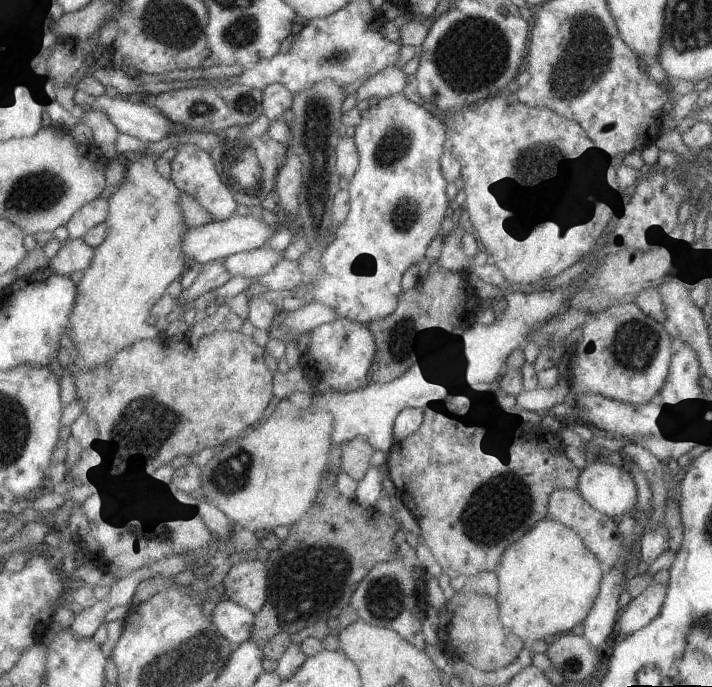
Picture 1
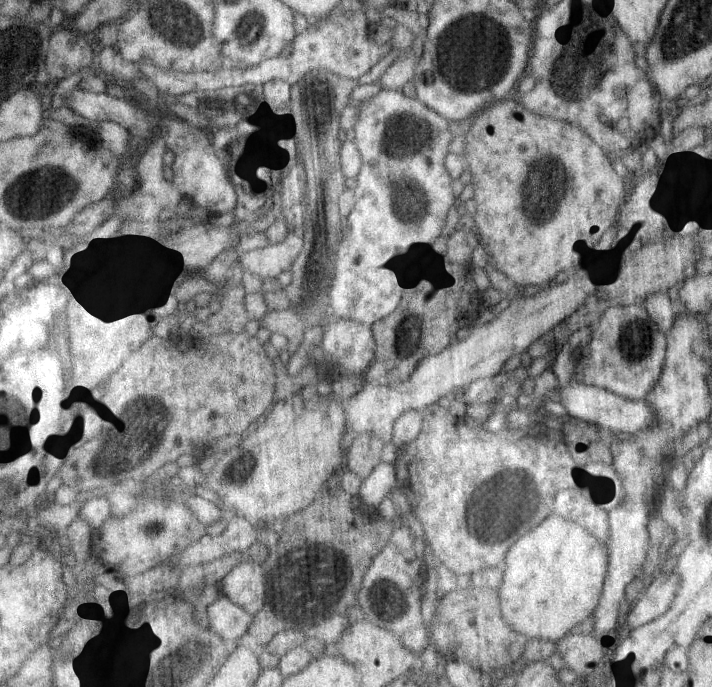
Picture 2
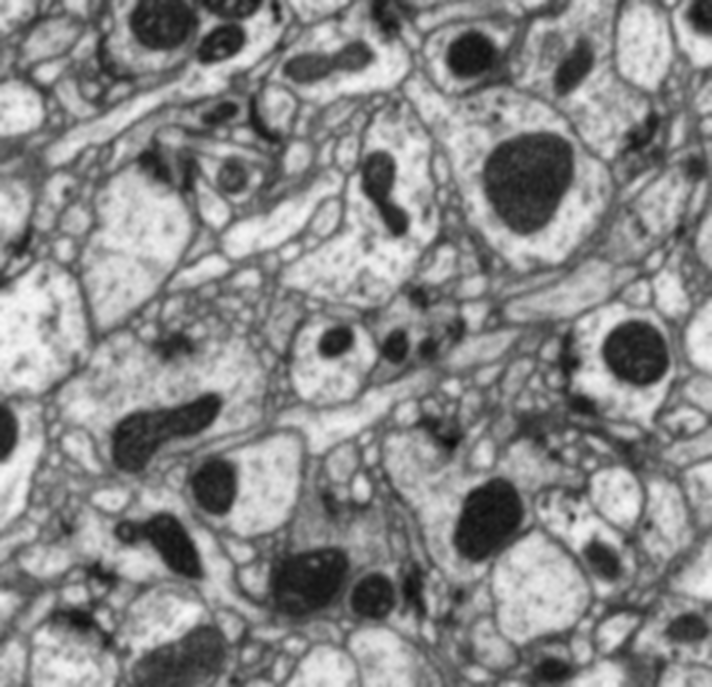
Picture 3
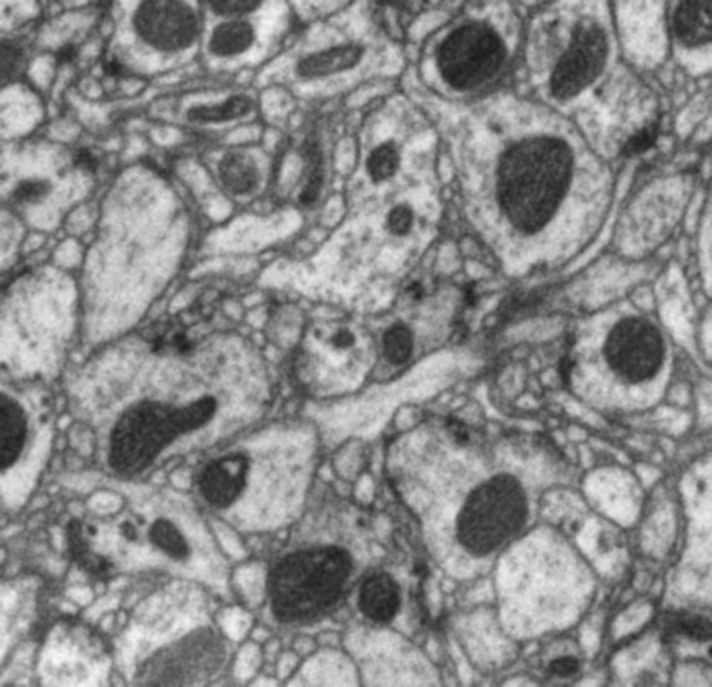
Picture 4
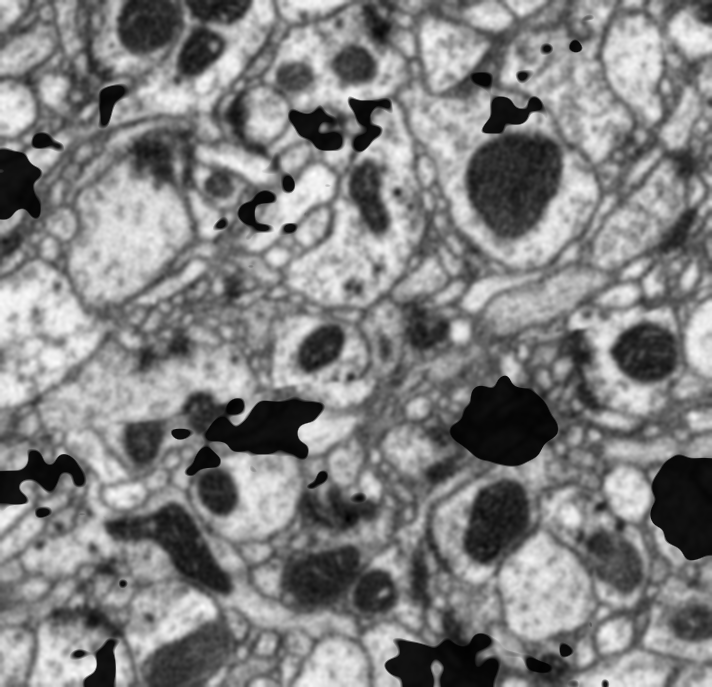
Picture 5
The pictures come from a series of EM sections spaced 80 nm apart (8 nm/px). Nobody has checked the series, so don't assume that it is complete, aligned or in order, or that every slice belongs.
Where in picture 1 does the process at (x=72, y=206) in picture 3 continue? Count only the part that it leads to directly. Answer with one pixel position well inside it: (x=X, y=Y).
(x=93, y=213)

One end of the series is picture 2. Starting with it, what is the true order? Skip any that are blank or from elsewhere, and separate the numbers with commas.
2, 1, 4, 3, 5

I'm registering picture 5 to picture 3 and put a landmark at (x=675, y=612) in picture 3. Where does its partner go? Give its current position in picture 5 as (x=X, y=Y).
(x=686, y=609)

